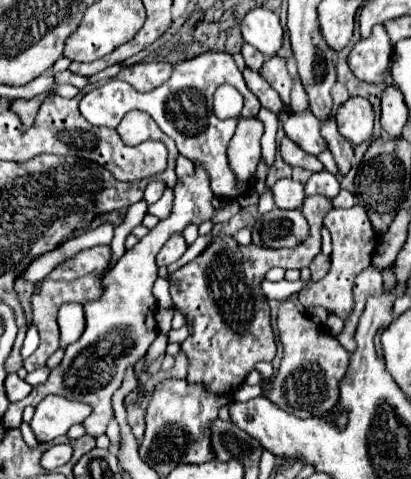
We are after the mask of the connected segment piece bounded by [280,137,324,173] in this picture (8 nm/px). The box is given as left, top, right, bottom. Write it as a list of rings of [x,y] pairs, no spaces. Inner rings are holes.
[[[284,137],[280,141],[280,155],[282,159],[292,165],[292,167],[302,167],[302,169],[308,169],[308,171],[322,171],[324,165],[318,161],[318,159],[308,159],[308,153],[302,151],[294,141],[290,141],[288,137]]]

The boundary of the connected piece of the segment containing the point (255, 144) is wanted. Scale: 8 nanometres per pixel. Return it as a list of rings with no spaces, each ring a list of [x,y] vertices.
[[[256,117],[240,119],[238,129],[230,141],[230,147],[228,147],[230,167],[242,183],[252,179],[256,165],[260,161],[262,131],[264,131],[264,125],[260,123],[260,119],[256,119]]]

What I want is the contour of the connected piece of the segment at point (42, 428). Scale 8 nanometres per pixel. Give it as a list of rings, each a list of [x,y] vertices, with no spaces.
[[[48,395],[38,403],[30,425],[36,439],[44,443],[52,441],[54,437],[66,435],[72,425],[82,423],[90,413],[92,407],[88,403],[70,401],[60,395]]]

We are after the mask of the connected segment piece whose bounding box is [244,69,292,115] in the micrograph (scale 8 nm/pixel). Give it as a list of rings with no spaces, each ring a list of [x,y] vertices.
[[[244,69],[244,79],[246,79],[246,85],[248,89],[260,99],[262,107],[274,111],[276,115],[290,115],[292,109],[286,107],[282,101],[280,101],[280,95],[260,77],[260,73],[252,71],[252,69]]]

